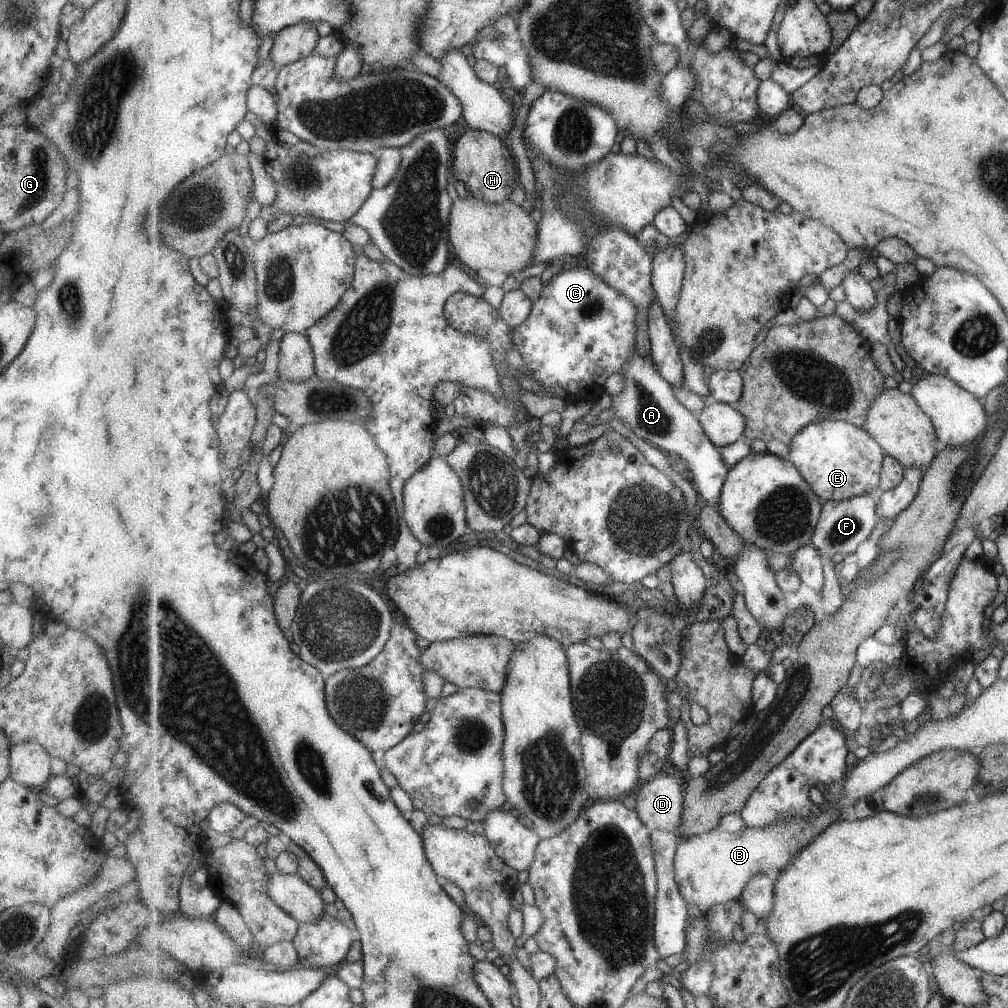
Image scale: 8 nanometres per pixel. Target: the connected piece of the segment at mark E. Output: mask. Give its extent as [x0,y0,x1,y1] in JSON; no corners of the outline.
[786,419,885,504]

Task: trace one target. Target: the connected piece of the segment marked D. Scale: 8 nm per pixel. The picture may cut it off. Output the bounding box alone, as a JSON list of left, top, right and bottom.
[636,771,686,832]

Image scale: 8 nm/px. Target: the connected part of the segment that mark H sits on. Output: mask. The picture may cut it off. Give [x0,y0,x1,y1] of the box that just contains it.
[453,128,519,205]

